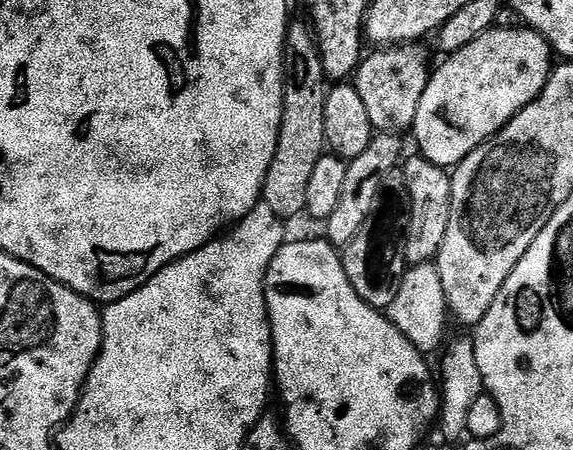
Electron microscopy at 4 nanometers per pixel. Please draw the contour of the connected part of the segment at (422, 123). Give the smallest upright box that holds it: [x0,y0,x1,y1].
[412,28,552,167]

